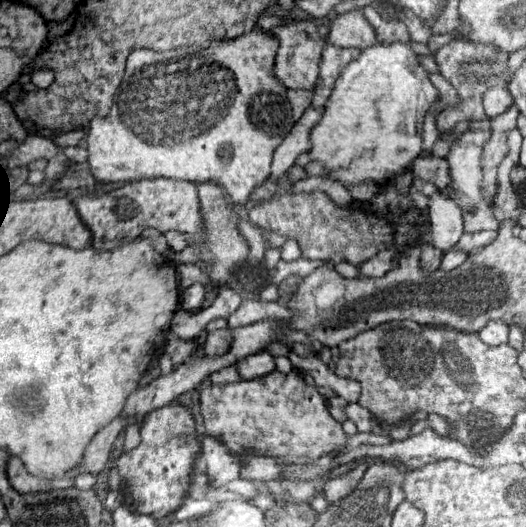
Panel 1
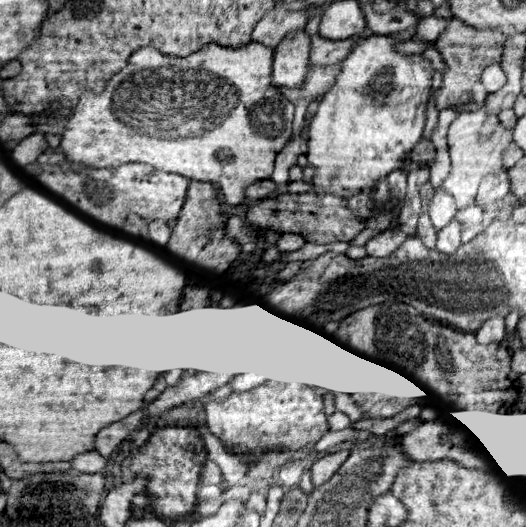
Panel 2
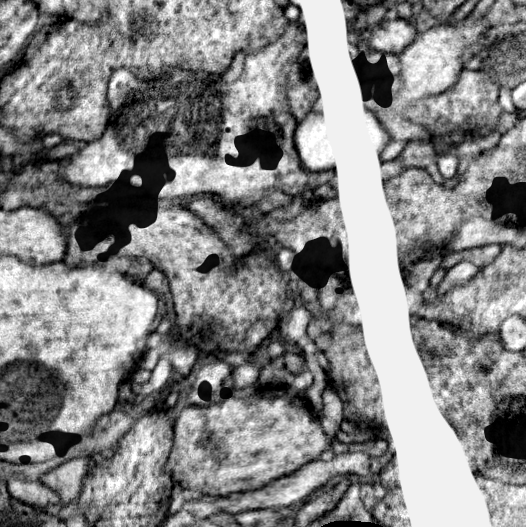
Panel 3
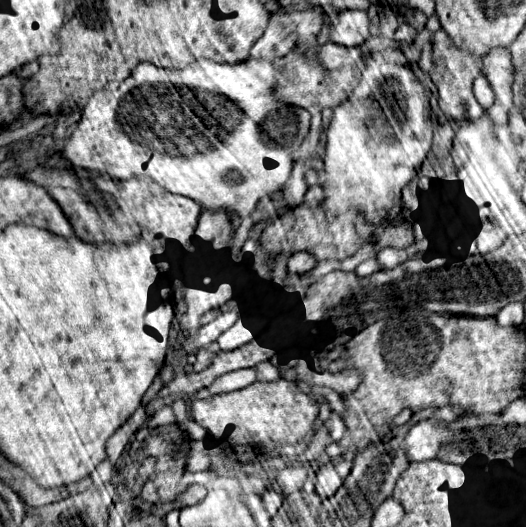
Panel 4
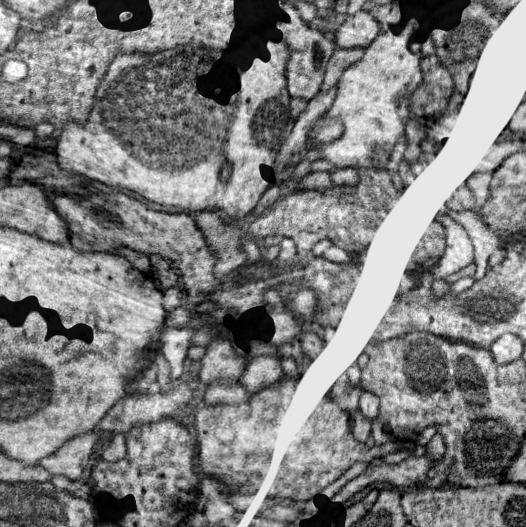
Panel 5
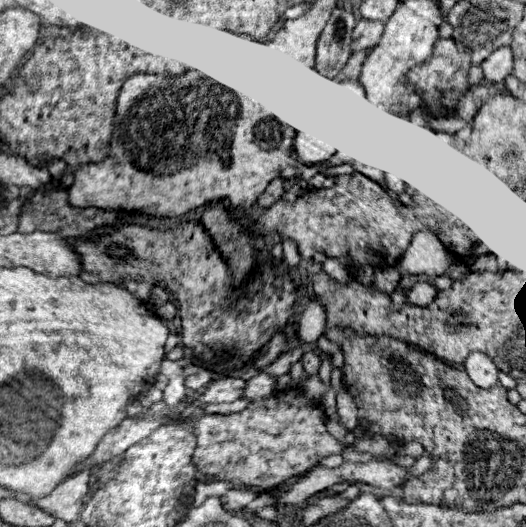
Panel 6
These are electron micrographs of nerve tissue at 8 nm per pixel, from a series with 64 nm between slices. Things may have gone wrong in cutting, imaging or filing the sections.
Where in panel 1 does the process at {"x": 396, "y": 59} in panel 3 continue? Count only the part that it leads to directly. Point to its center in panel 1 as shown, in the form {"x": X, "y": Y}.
{"x": 333, "y": 62}

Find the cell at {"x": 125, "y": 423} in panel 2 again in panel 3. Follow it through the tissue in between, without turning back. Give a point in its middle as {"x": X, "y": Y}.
{"x": 67, "y": 481}

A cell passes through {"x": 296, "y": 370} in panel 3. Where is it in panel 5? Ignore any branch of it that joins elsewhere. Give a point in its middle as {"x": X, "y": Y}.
{"x": 313, "y": 345}

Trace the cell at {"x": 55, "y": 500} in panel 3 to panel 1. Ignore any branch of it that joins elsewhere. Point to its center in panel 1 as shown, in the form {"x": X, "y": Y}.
{"x": 19, "y": 477}

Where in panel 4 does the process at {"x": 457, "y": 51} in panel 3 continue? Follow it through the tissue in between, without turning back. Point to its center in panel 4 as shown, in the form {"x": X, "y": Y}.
{"x": 376, "y": 143}

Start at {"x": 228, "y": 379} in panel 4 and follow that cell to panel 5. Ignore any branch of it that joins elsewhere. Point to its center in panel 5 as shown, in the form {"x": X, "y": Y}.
{"x": 262, "y": 372}

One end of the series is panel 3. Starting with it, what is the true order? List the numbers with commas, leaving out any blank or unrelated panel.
3, 6, 5, 1, 2, 4

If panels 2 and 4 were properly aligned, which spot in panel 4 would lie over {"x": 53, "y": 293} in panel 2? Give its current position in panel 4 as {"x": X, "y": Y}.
{"x": 51, "y": 328}

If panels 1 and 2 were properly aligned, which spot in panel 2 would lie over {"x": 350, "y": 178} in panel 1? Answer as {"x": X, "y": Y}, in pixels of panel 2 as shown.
{"x": 354, "y": 172}

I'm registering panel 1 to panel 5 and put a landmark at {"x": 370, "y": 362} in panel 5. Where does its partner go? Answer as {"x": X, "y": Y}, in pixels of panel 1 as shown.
{"x": 345, "y": 356}

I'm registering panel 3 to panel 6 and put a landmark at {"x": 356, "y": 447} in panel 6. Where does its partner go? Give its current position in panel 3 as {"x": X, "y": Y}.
{"x": 344, "y": 439}

